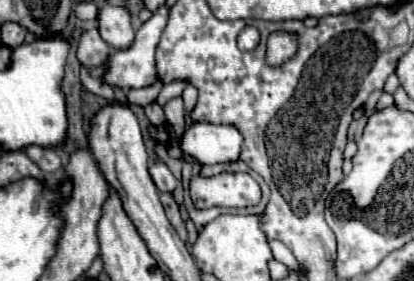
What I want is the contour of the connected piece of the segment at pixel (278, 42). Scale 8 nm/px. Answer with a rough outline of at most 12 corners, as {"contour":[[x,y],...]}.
{"contour":[[275,32],[267,42],[267,62],[283,64],[297,52],[293,34]]}

